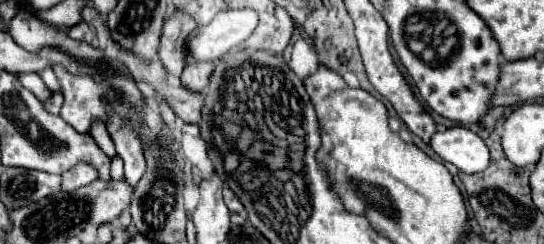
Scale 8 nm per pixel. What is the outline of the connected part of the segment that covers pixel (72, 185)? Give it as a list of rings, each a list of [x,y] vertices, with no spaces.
[[[78,162],[78,166],[74,166],[66,174],[62,174],[62,190],[72,192],[76,188],[90,184],[96,178],[98,178],[98,170],[94,170],[94,166],[90,166],[88,162]]]

